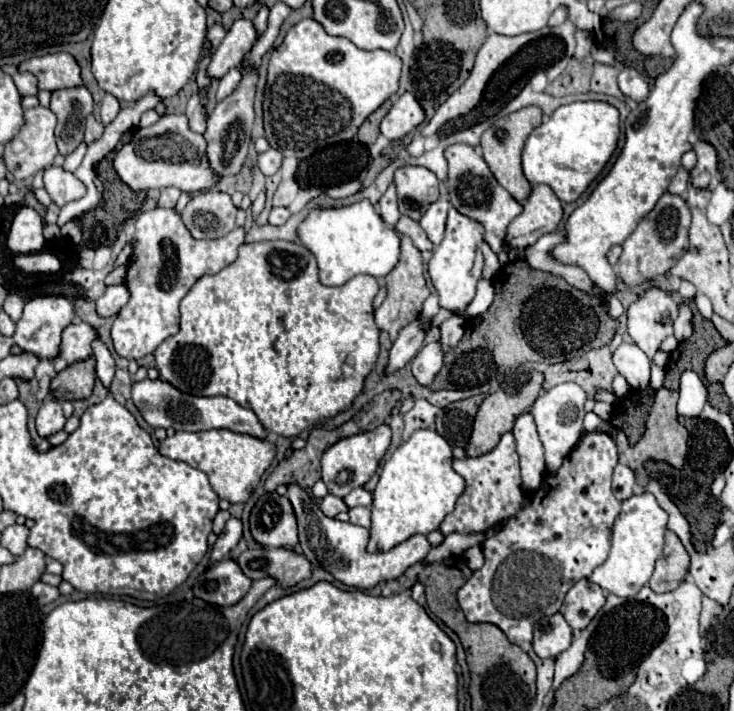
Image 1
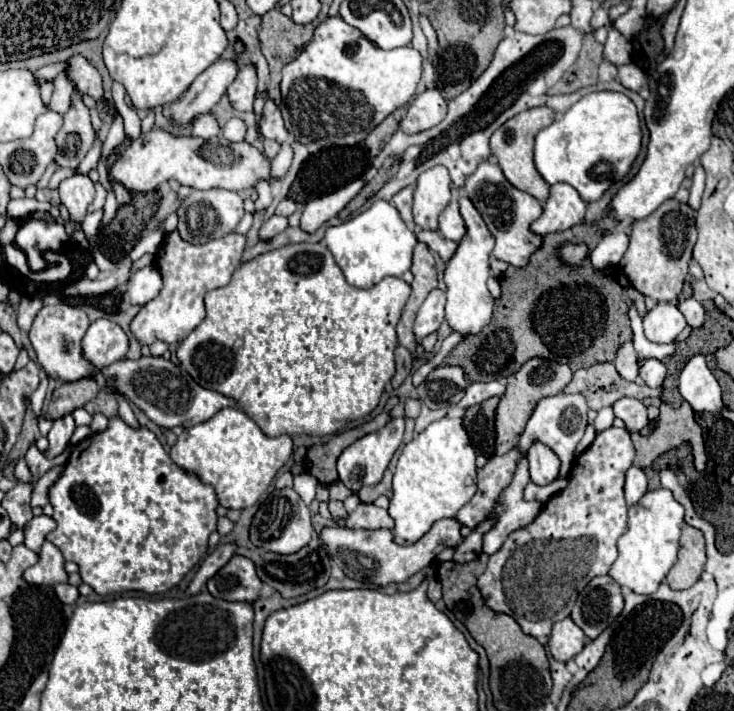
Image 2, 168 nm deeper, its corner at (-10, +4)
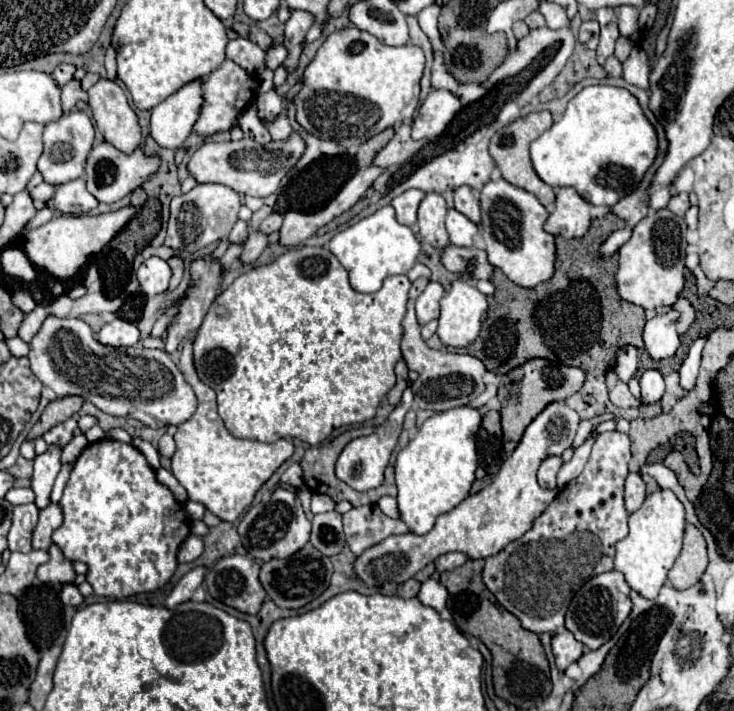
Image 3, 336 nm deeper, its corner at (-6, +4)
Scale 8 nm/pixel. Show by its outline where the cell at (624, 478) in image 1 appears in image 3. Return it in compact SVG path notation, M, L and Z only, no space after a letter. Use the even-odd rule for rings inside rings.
M629 474L627 476L627 482L625 482L625 506L627 506L627 512L635 512L641 508L645 500L645 482L641 480L639 474Z

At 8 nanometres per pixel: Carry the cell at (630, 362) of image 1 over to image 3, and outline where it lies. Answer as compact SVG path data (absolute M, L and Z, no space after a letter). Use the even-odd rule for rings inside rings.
M647 370L639 378L641 384L641 400L643 404L657 404L665 392L665 382L661 372L657 370Z

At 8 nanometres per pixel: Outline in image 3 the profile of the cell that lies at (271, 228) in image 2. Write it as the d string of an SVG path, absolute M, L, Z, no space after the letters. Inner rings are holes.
M253 230L249 234L249 240L243 246L241 256L239 256L241 264L253 264L261 256L261 252L265 250L265 246L267 246L267 236L259 236L259 232Z

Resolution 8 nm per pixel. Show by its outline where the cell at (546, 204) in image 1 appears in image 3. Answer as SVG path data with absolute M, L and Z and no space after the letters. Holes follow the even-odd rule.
M557 188L555 208L547 218L545 232L563 238L581 238L591 228L591 204L573 188Z

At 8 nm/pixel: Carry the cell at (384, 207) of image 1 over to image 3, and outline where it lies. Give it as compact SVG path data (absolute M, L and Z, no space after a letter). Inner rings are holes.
M407 190L403 192L401 196L393 198L393 208L397 212L397 220L405 226L409 226L413 230L417 229L417 211L421 200L425 198L425 192L423 190Z

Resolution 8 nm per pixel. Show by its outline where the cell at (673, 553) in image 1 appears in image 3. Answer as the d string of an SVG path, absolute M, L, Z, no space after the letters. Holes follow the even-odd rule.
M687 524L683 550L675 566L669 570L669 582L677 590L685 590L697 584L707 568L707 562L709 560L707 560L707 546L703 534L693 524Z

